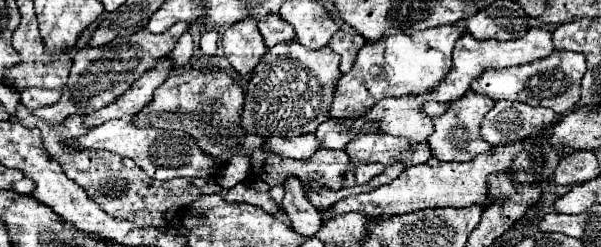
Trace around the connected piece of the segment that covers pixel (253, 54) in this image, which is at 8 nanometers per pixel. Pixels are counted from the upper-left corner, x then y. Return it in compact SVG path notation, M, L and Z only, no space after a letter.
M244 18L226 28L224 38L224 56L232 64L232 68L246 80L250 80L254 68L260 64L260 58L266 54L266 46L262 34L254 18Z

